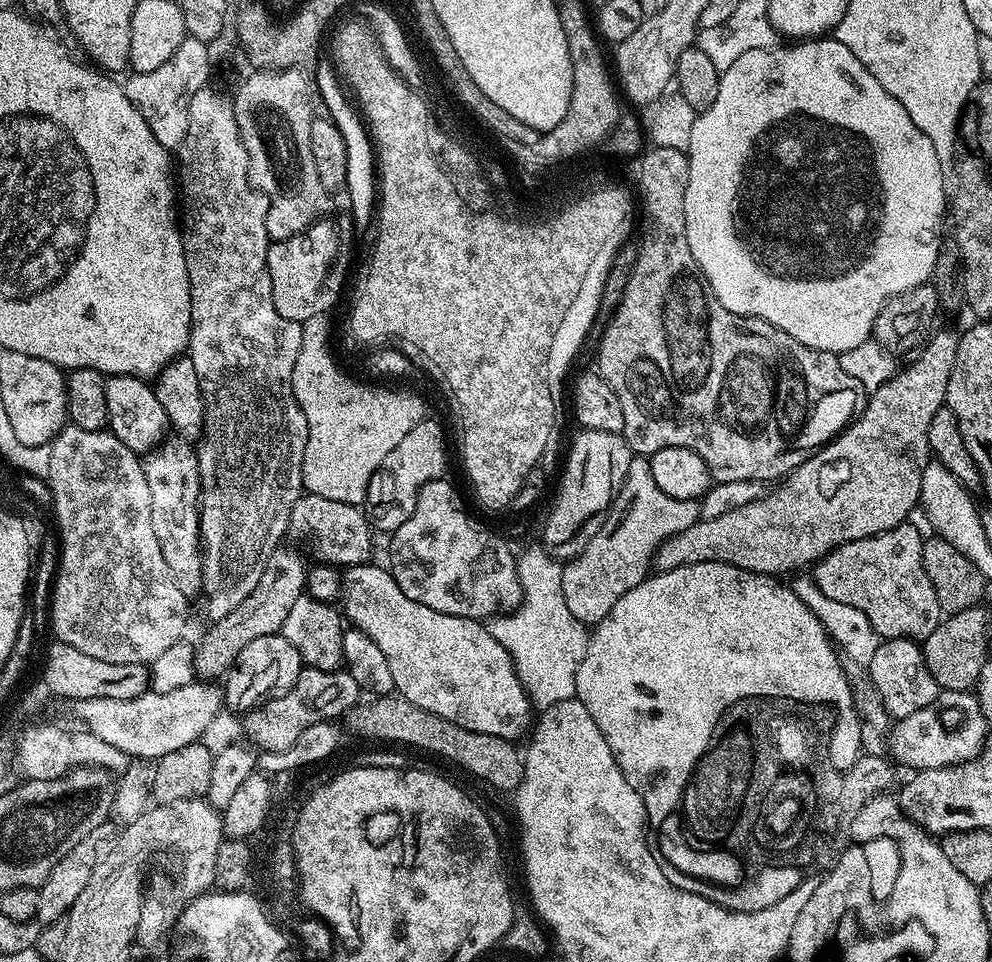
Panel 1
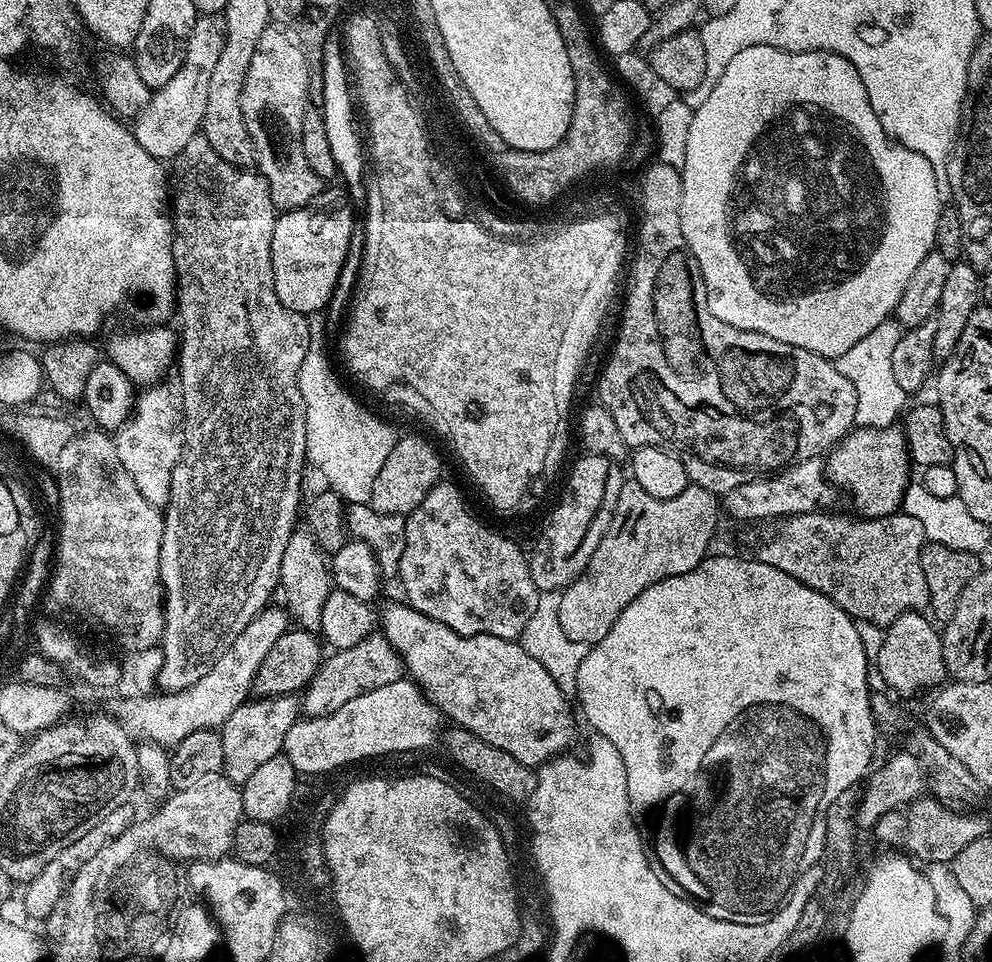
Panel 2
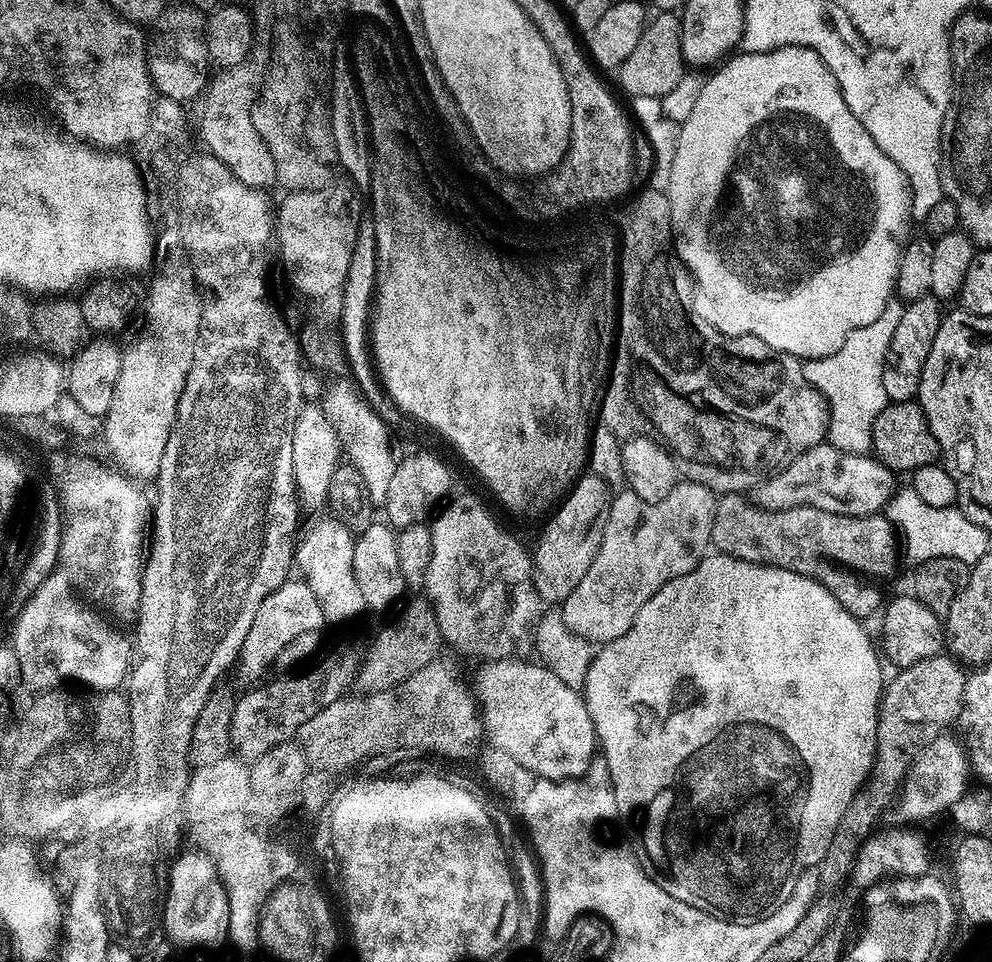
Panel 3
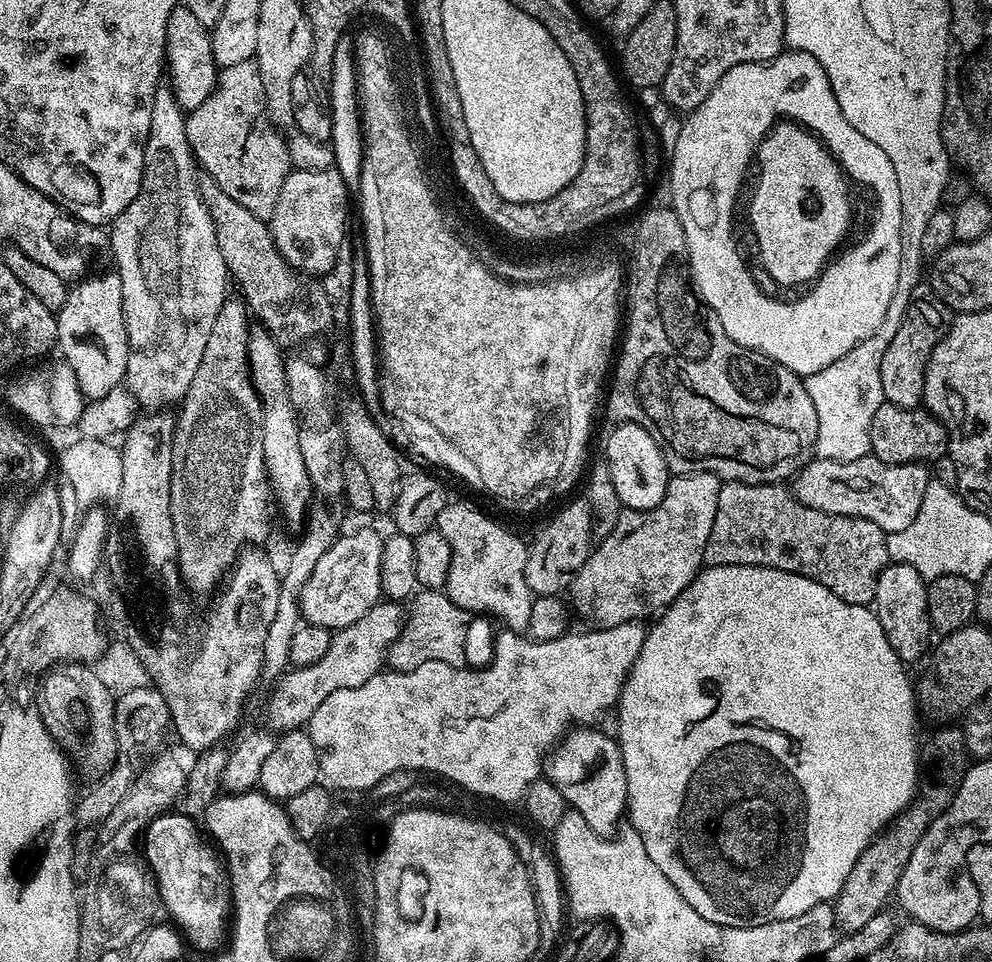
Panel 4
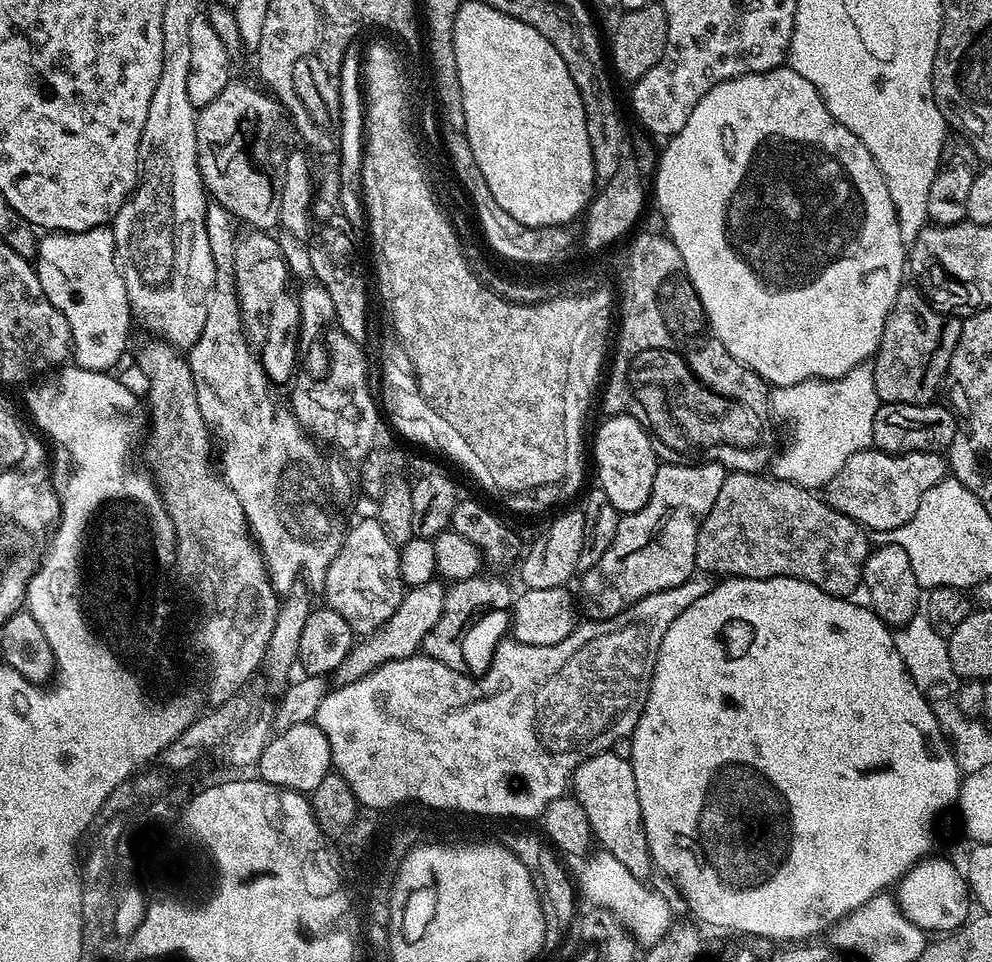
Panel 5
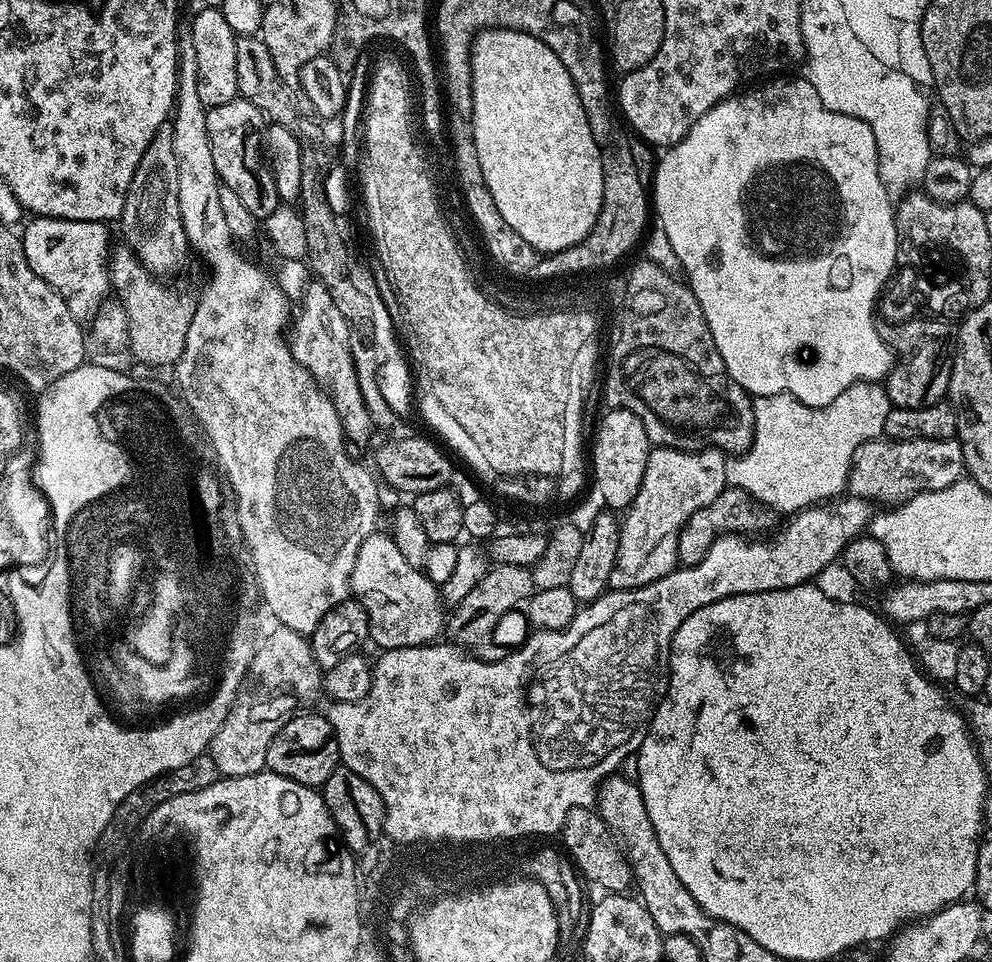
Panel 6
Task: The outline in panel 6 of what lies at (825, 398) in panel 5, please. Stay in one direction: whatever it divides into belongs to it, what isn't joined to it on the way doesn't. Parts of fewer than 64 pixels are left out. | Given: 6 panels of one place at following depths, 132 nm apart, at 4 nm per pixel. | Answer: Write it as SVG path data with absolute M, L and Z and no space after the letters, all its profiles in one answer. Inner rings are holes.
M865 382L851 384L842 394L821 408L811 408L787 394L782 396L758 396L752 400L752 444L747 452L733 455L725 463L724 479L727 487L740 488L745 496L757 505L770 504L783 514L795 514L801 508L810 508L828 502L831 496L839 497L848 483L848 471L852 468L852 455L867 440L884 436L886 414L892 403L883 383Z

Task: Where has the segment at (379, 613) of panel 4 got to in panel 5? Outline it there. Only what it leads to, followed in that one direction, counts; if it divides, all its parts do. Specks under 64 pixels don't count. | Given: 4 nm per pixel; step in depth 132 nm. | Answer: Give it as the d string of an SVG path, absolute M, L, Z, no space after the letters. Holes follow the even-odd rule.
M436 578L424 585L409 587L401 598L398 608L394 610L393 616L376 632L365 635L359 642L353 643L346 658L336 667L335 683L342 685L358 682L358 678L370 674L387 660L401 660L407 656L417 655L424 647L424 636L430 634L434 622L438 622L445 591L445 585Z

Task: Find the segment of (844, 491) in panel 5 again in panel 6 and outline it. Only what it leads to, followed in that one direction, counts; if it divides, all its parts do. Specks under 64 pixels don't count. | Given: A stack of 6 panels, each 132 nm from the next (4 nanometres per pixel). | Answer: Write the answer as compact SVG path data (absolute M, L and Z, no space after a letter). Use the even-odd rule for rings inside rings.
M959 439L950 440L867 440L852 455L852 468L848 471L847 491L861 502L877 500L880 506L895 506L920 492L933 492L950 486L965 475L964 446Z

